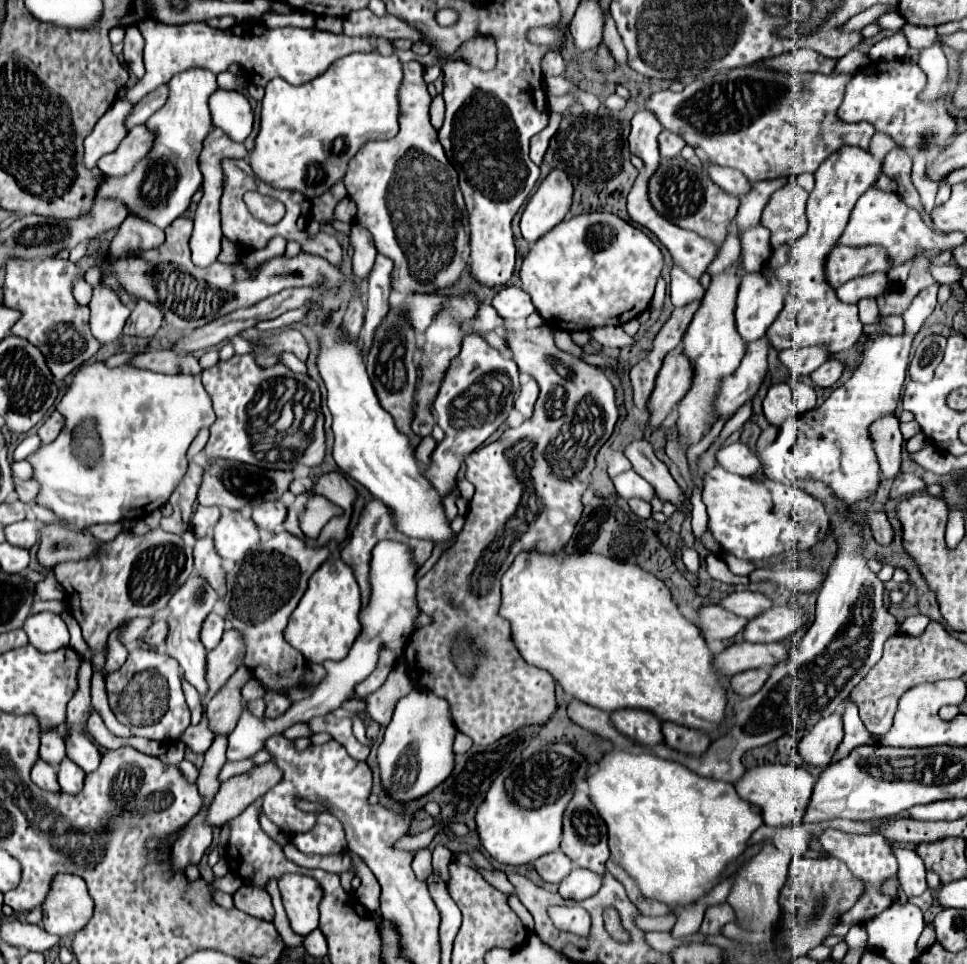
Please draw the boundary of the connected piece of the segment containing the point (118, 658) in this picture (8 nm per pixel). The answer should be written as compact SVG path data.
M116 629L116 631L110 635L110 639L108 639L110 651L108 651L108 655L106 655L106 663L104 663L104 667L102 667L104 677L106 677L108 673L120 669L120 665L124 665L124 661L126 661L126 657L128 657L126 649L122 647L122 643L118 643L118 633L120 633L120 629Z

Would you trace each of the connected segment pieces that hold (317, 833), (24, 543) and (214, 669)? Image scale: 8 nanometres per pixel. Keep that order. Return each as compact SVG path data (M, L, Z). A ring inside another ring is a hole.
M297 800L297 807L306 813L312 813L312 809L320 809L322 813L316 815L316 825L308 833L296 833L292 837L292 843L298 851L302 853L318 853L318 855L328 855L328 853L340 853L346 849L346 835L336 821L332 813L328 813L322 804L309 802L307 800Z
M18 521L18 523L8 525L4 529L4 535L10 545L30 549L38 541L38 529L40 529L38 521Z
M230 629L224 633L218 647L208 651L206 655L208 693L202 697L202 709L206 709L206 703L220 691L220 687L240 665L244 665L244 643L240 633L236 629Z

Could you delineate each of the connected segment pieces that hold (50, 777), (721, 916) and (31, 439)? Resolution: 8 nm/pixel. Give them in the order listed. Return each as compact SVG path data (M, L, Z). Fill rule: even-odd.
M38 759L32 767L32 781L40 787L40 789L46 789L46 791L56 791L60 789L58 787L58 781L56 781L56 767L48 765L46 761Z
M720 903L720 905L712 905L706 909L706 915L704 915L704 923L700 927L702 933L714 933L718 935L722 925L734 921L736 915L734 915L734 909L728 905L728 903Z
M28 433L26 437L24 437L24 441L16 447L16 451L14 451L14 461L22 461L22 459L26 459L32 451L36 451L40 447L40 437L36 435L36 433Z

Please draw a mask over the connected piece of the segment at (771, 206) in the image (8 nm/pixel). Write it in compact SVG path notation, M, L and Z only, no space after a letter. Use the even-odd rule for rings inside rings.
M792 181L786 187L772 193L772 197L768 199L760 221L764 227L772 231L770 245L774 249L804 235L808 227L804 213L806 199L808 193Z

